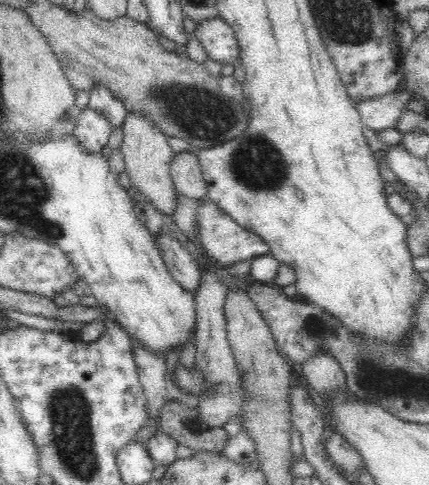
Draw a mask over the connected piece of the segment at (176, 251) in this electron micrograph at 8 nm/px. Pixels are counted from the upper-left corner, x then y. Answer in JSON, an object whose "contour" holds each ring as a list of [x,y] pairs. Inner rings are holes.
{"contour":[[[157,232],[152,237],[174,282],[185,291],[198,290],[201,272],[187,249],[178,240],[164,233]]]}

